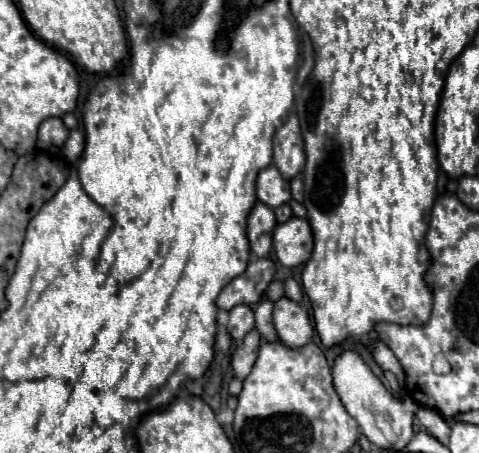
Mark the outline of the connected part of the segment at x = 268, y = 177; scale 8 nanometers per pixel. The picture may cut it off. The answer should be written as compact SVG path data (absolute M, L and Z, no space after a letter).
M270 164L268 168L258 172L256 194L258 194L258 200L268 204L270 208L282 206L292 198L290 184L280 176L280 172L278 172L278 168L274 164Z

